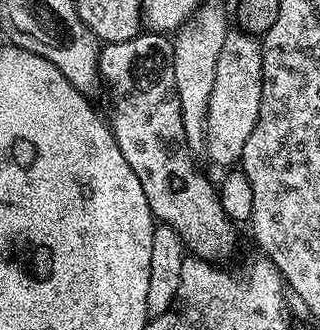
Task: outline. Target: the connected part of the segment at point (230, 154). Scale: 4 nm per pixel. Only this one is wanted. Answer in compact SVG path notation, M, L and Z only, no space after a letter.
M231 29L224 37L215 65L215 84L208 103L205 120L205 155L225 169L238 164L243 146L254 130L262 99L262 47L260 40L251 33Z

